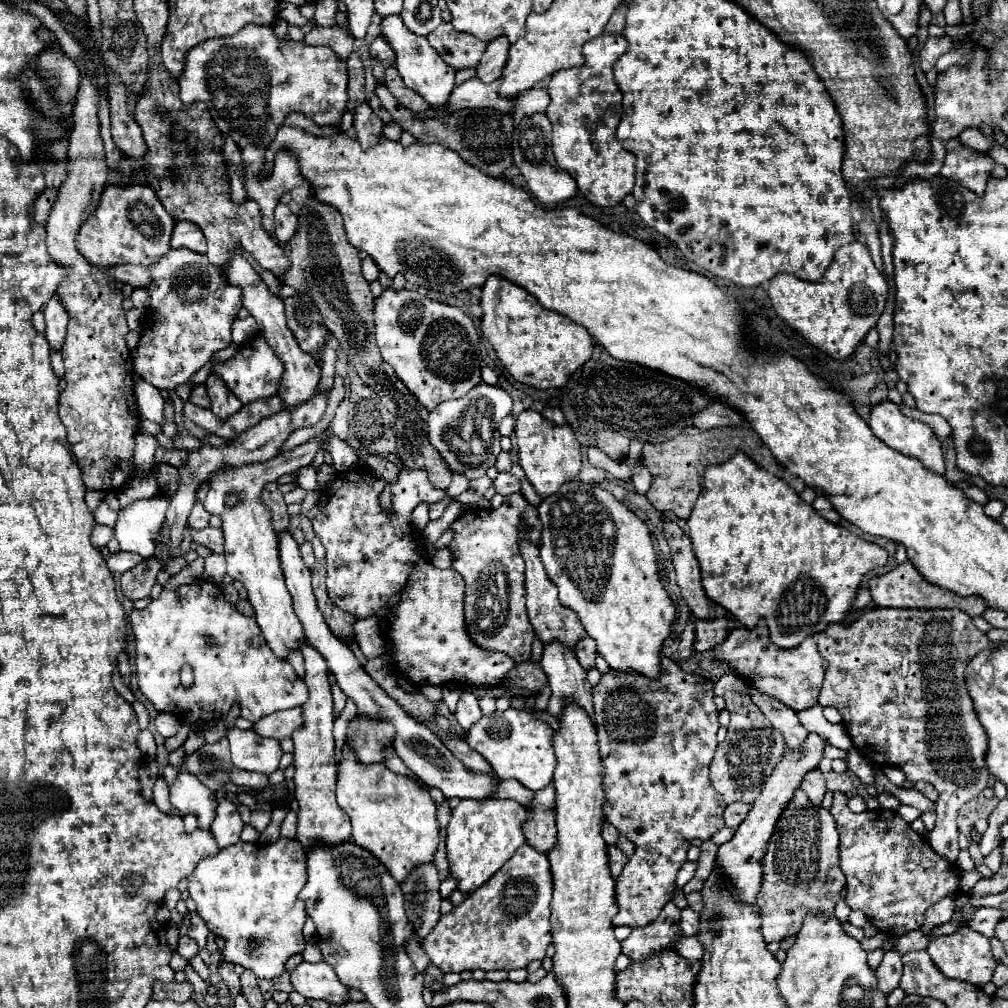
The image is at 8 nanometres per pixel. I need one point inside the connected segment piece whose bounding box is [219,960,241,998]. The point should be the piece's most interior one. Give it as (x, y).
(226, 970)

